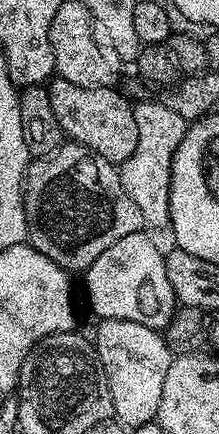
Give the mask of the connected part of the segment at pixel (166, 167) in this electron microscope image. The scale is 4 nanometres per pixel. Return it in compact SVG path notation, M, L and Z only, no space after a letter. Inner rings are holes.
M160 101L140 104L137 102L132 112L134 122L138 124L138 145L134 145L132 156L125 163L119 164L122 189L126 189L130 193L130 201L138 205L147 228L165 230L170 225L168 194L172 176L172 158L184 136L186 121Z

